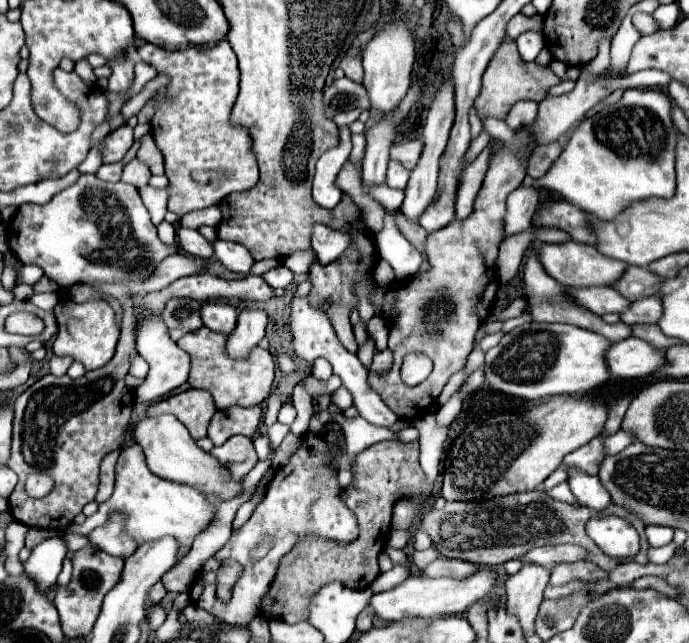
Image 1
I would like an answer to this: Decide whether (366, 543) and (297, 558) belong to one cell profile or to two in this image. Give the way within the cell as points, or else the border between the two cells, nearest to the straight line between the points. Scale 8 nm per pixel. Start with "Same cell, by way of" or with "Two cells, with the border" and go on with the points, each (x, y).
Same cell, by way of (314, 564)

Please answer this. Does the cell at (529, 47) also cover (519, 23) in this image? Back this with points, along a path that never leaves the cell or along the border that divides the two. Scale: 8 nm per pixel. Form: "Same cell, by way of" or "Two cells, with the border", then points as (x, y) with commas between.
Two cells, with the border (515, 40), (520, 35), (522, 35), (522, 33), (528, 31), (540, 32), (541, 34), (543, 34)

